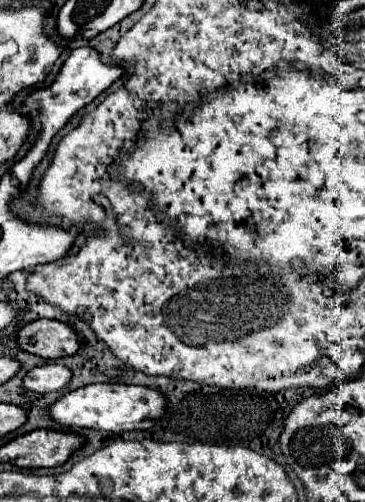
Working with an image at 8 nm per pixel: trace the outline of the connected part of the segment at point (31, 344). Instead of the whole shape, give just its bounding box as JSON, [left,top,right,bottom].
[17,320,79,360]

